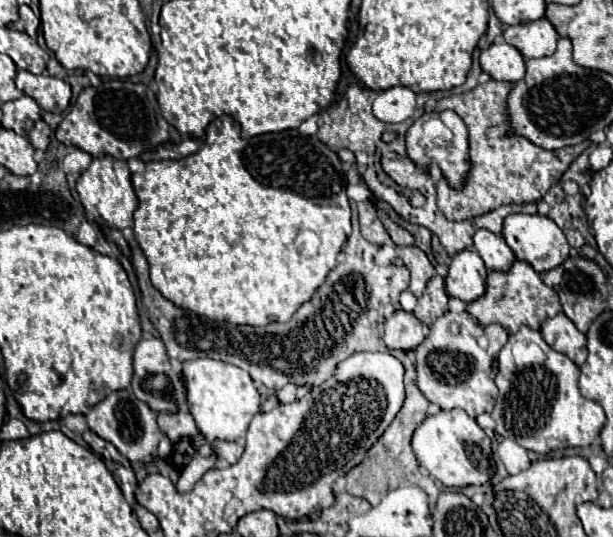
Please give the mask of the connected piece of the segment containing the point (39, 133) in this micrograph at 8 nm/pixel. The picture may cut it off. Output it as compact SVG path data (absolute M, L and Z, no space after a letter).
M42 119L36 121L36 125L32 127L32 131L30 131L28 135L30 135L30 143L32 143L36 149L46 151L48 143L50 143L50 127L48 127Z

